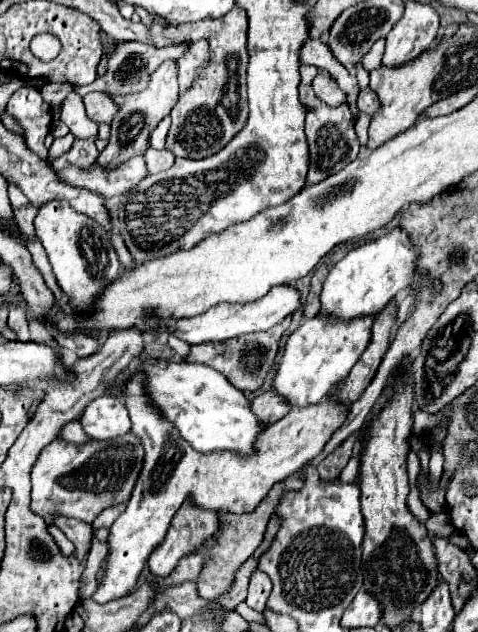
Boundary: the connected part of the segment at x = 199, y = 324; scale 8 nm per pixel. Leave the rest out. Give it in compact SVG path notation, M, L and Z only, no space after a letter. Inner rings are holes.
M274 286L264 298L258 298L256 302L250 302L246 306L230 306L230 304L218 304L206 310L204 314L192 316L192 318L180 318L174 324L174 332L180 340L186 344L202 344L202 342L220 342L228 338L236 338L248 332L258 330L270 330L272 326L280 324L286 316L290 316L300 306L300 292L292 286Z

